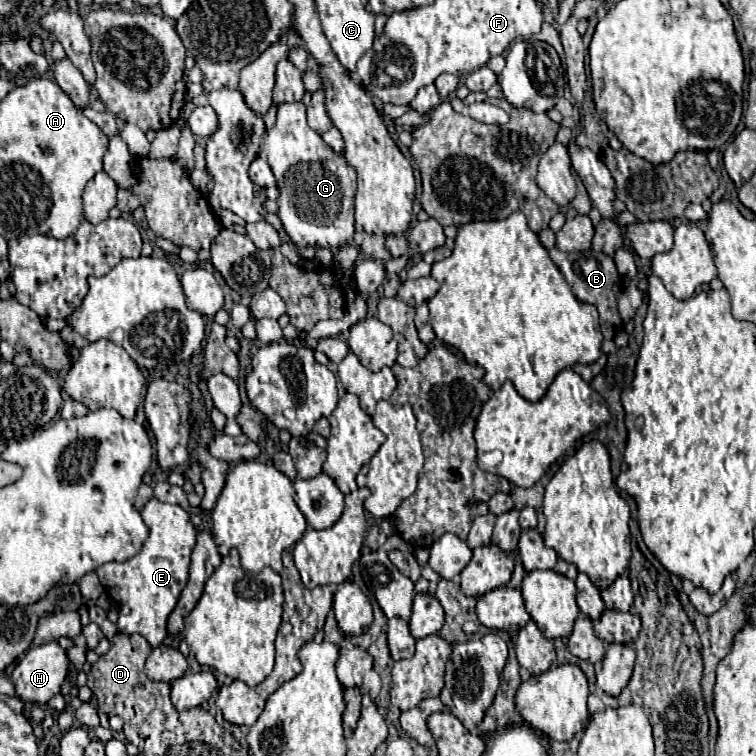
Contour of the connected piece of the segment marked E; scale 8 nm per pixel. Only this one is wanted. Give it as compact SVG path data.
M154 497L146 503L140 515L150 529L150 537L138 555L124 561L128 565L128 571L108 575L102 565L96 569L96 573L114 603L118 603L118 631L138 633L150 643L150 647L158 647L166 637L168 615L178 603L178 597L188 581L190 553L196 545L196 529L190 521L190 515L180 505L160 503Z

